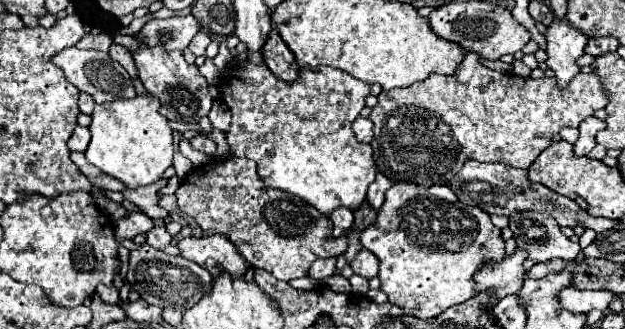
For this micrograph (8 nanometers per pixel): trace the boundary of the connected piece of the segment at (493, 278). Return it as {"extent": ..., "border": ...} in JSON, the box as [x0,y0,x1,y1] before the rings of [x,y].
{"extent":[474,249,526,305],"border":[[[516,249],[512,257],[502,259],[496,265],[486,265],[474,275],[476,281],[476,293],[494,289],[494,297],[490,299],[490,305],[496,305],[502,297],[510,293],[518,293],[522,287],[522,277],[524,277],[524,267],[522,261],[526,259],[526,251]]]}

